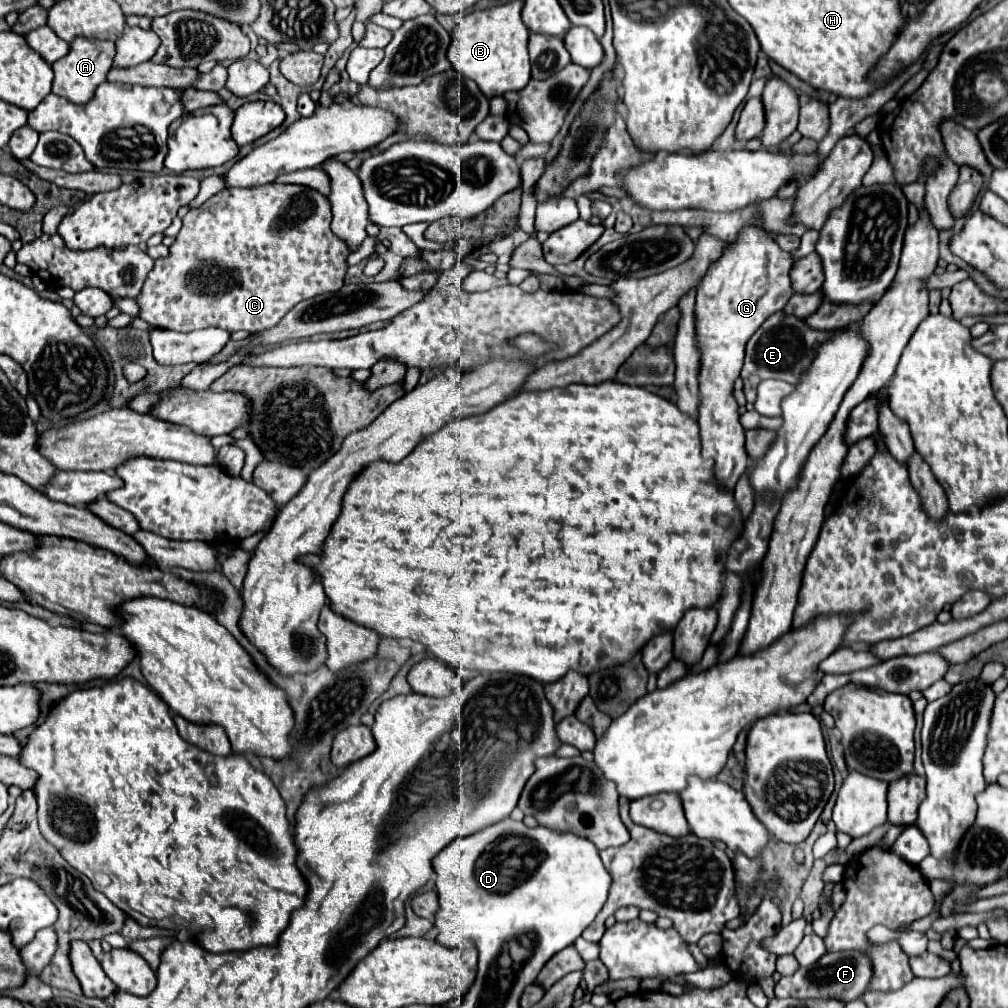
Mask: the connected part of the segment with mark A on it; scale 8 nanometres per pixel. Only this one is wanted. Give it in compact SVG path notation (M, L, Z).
M77 36L73 42L73 48L67 56L57 60L53 64L53 94L63 96L75 104L87 104L91 96L95 96L95 88L107 80L107 74L111 70L111 62L115 56L115 44L109 40L97 40L97 38L85 38Z

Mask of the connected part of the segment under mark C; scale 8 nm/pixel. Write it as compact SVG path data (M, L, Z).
M265 184L263 188L225 188L203 206L191 208L183 228L169 248L169 256L155 260L139 296L139 318L155 328L191 332L217 326L227 332L261 332L279 320L301 300L343 286L351 248L331 232L329 200L299 184Z

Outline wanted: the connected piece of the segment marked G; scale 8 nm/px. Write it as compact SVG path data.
M757 210L751 220L741 228L737 238L725 248L723 258L715 260L707 274L703 276L701 284L697 286L697 304L695 304L695 316L697 316L697 334L701 344L701 370L699 370L699 392L701 392L701 404L699 404L699 426L701 426L701 442L703 442L703 458L715 460L715 478L719 486L725 492L733 492L737 480L743 476L745 468L749 466L749 456L745 452L745 430L739 424L739 412L737 402L733 398L733 382L739 378L743 356L745 356L745 344L755 334L755 330L773 314L783 310L787 300L793 296L789 270L793 266L793 258L789 252L783 252L775 240L771 238L771 232L761 228L761 212Z

